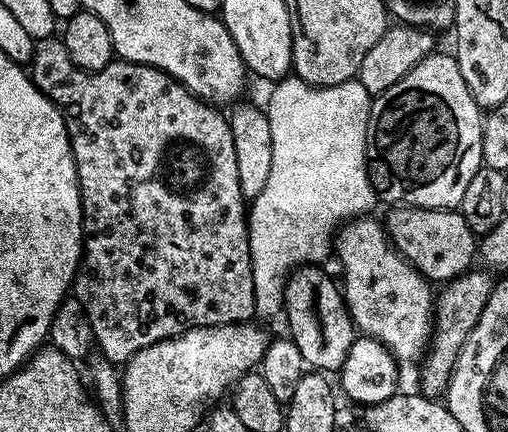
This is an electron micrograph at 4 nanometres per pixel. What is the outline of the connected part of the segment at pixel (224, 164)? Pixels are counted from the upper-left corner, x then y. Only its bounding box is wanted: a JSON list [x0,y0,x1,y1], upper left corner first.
[28,34,255,366]

